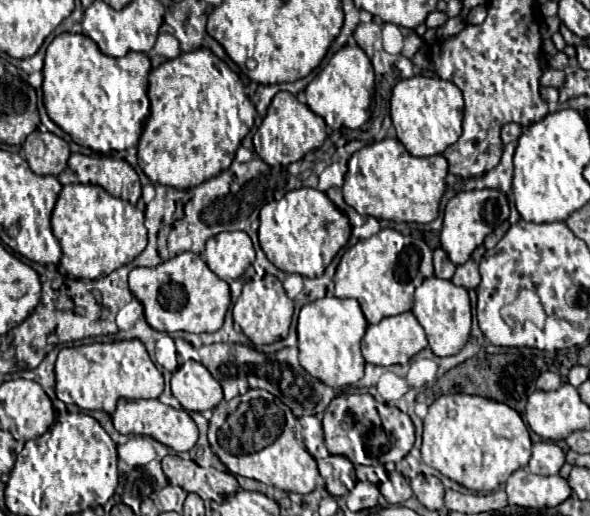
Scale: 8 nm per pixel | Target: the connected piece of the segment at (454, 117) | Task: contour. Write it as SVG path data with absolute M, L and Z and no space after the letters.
M414 75L410 79L402 79L392 89L390 119L396 129L398 141L414 157L438 155L446 147L456 143L462 133L462 115L464 115L462 91L450 81Z

